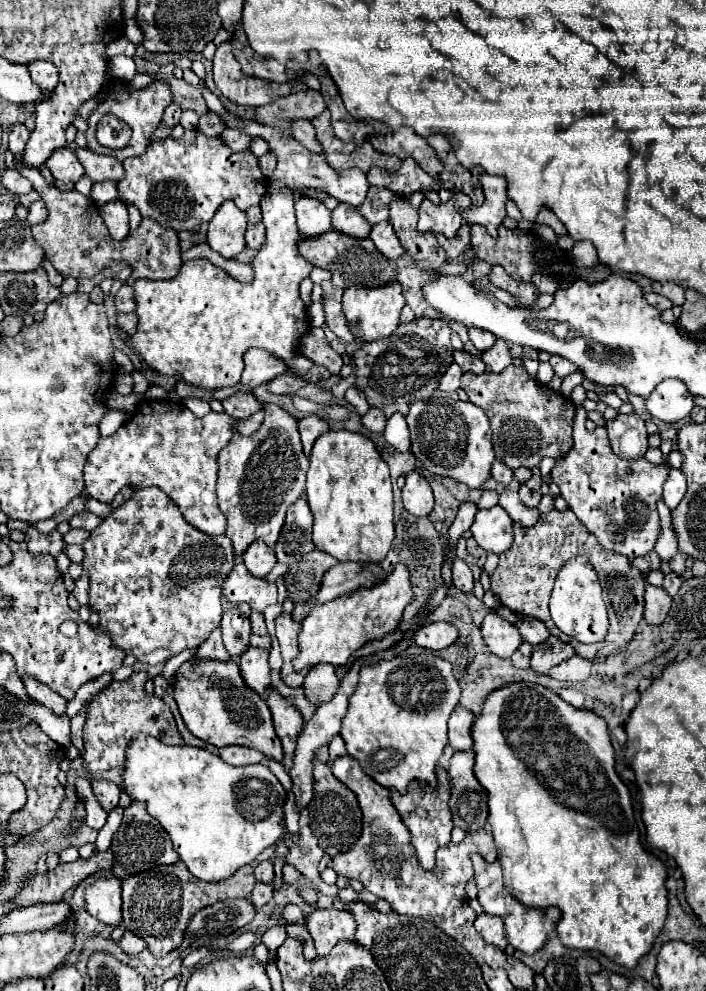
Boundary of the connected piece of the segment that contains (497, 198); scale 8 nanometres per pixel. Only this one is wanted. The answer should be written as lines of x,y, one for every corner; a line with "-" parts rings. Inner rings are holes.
484,175
480,177
480,185
484,189
484,205
480,207
470,207
466,213
464,213
464,221
468,223
476,223
476,225
482,225
492,237
496,237
496,231
498,227
502,225
502,219
506,217
506,209
504,209
504,203
506,203
506,191
498,189
496,187
496,181
498,183
506,183
502,177
494,177
494,175

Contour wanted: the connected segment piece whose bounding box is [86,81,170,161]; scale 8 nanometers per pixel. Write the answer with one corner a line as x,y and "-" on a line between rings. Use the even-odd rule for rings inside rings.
110,81
110,87
106,87
104,91
110,95
110,99
104,101
104,103
100,103
100,107
98,107
90,117
88,117
88,131
86,131
88,149
92,149
94,153
114,155
114,157
118,157
120,161
126,159
126,157
142,155
142,153
146,151
148,143
150,143
152,133
156,131
156,127
158,127
160,121
162,121
164,109
170,105
170,89
168,89
168,85
164,85
164,83
160,83
160,81
154,81
154,83
150,83
146,89
140,89
140,91
128,91
124,83
-
106,113
110,113
110,115
118,117
120,121
124,121
126,125
130,125
130,129
132,129
132,143
130,143
130,147
128,147
128,153
124,153
124,151
122,151
122,153
110,151
110,149
102,147
102,145
96,141
96,125
100,123
100,119
102,119

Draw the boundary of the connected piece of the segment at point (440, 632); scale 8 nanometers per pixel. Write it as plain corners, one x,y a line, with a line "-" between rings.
428,623
414,635
414,643
428,651
442,651
458,639
458,631
450,623

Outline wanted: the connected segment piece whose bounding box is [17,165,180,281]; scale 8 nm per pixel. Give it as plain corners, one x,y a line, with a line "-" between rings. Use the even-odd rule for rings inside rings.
17,166
17,170
27,178
33,188
40,193
48,207
48,219
32,227
34,239
44,247
46,257
62,277
94,277
102,269
110,267
112,261
126,263
132,269
132,279
172,279
180,269
180,239
172,229
160,227
152,219
142,219
136,229
130,229
128,237
114,241
100,219
100,213
90,207
86,209
86,197
74,191
60,191
48,185
38,169

